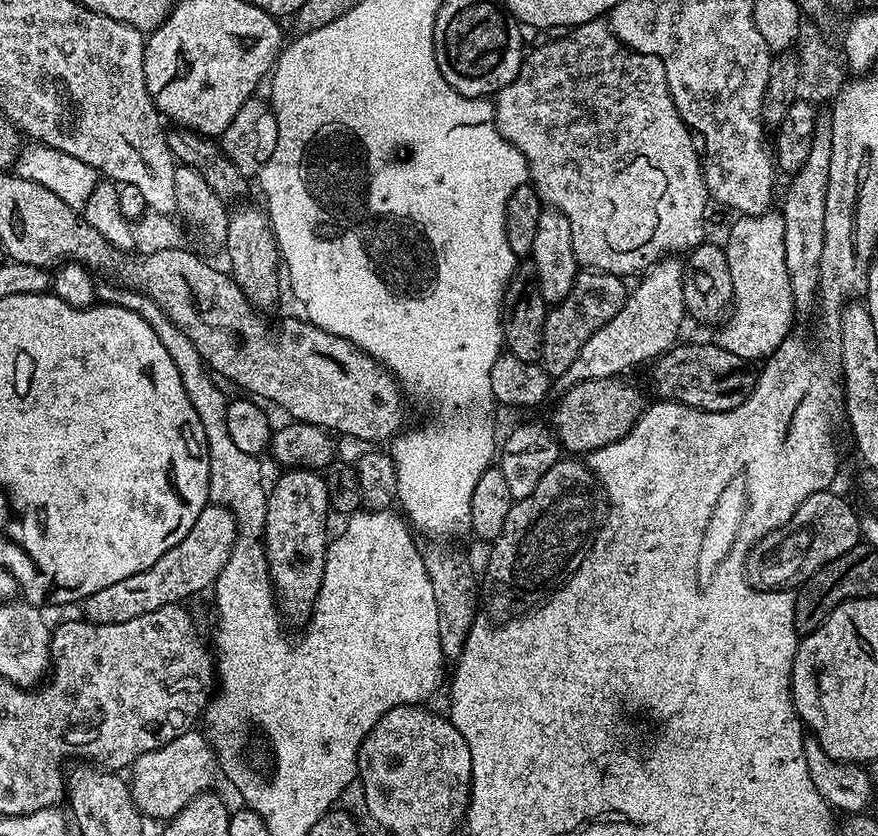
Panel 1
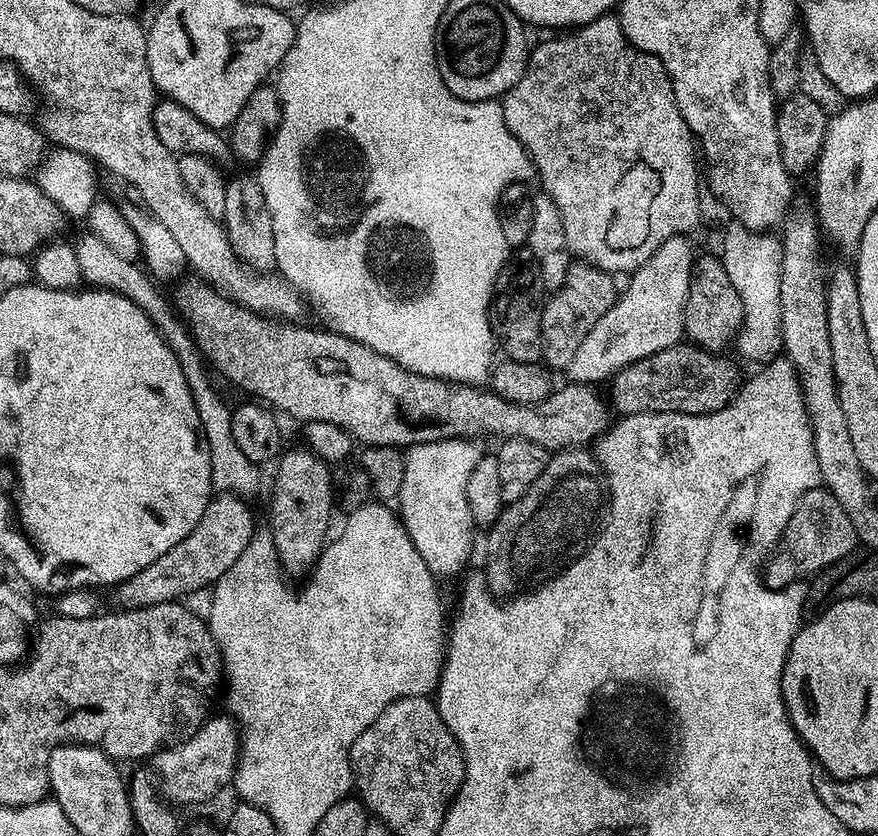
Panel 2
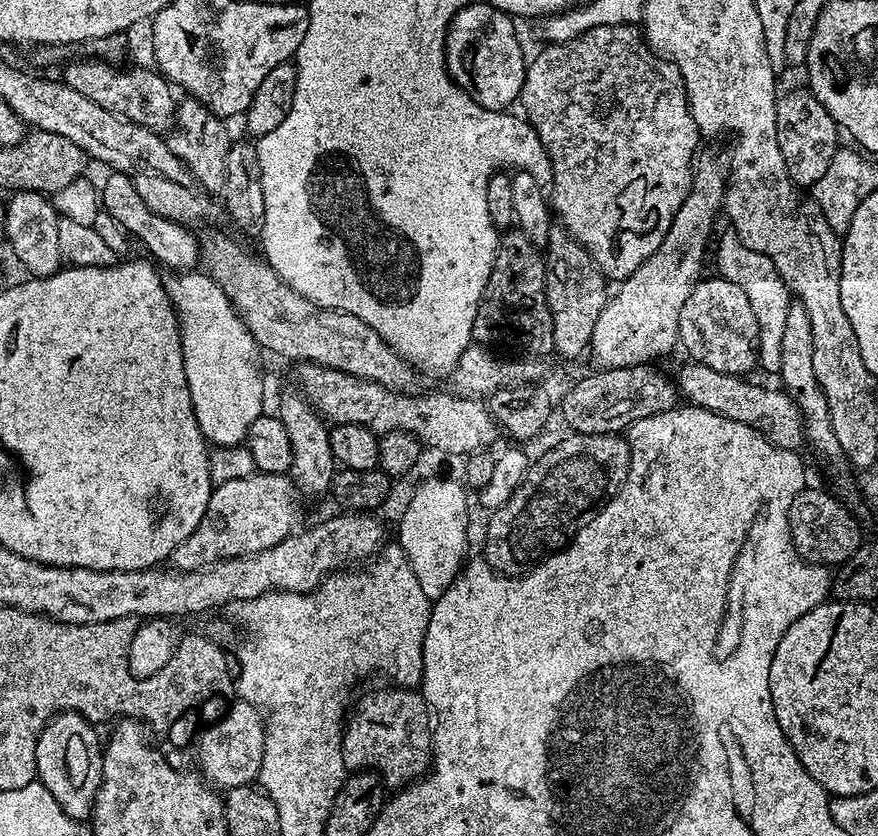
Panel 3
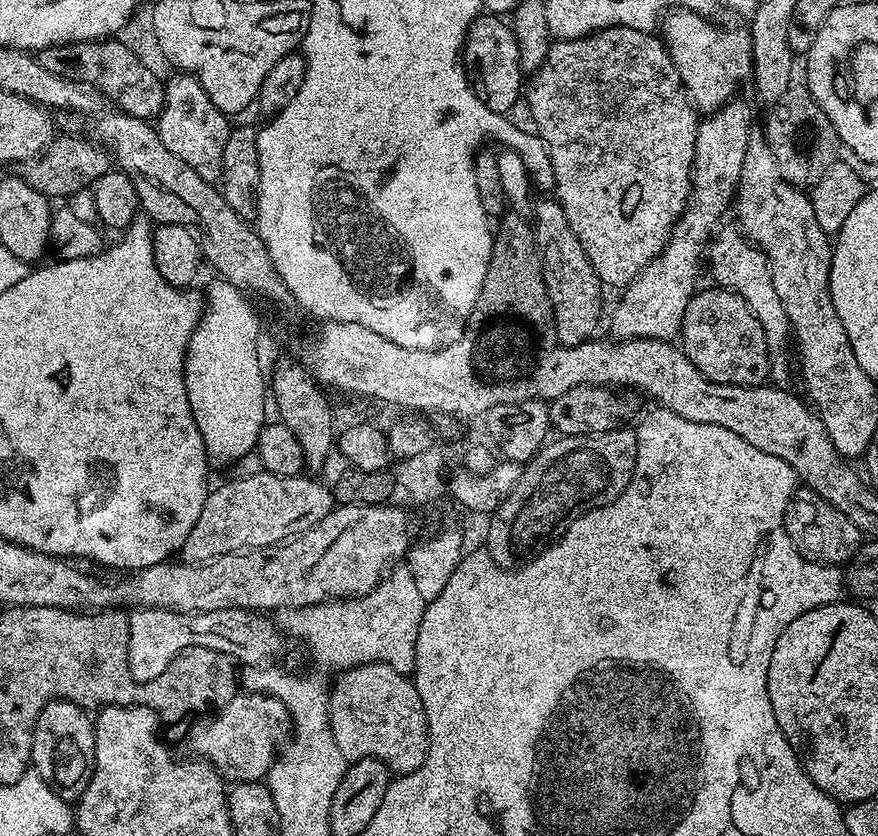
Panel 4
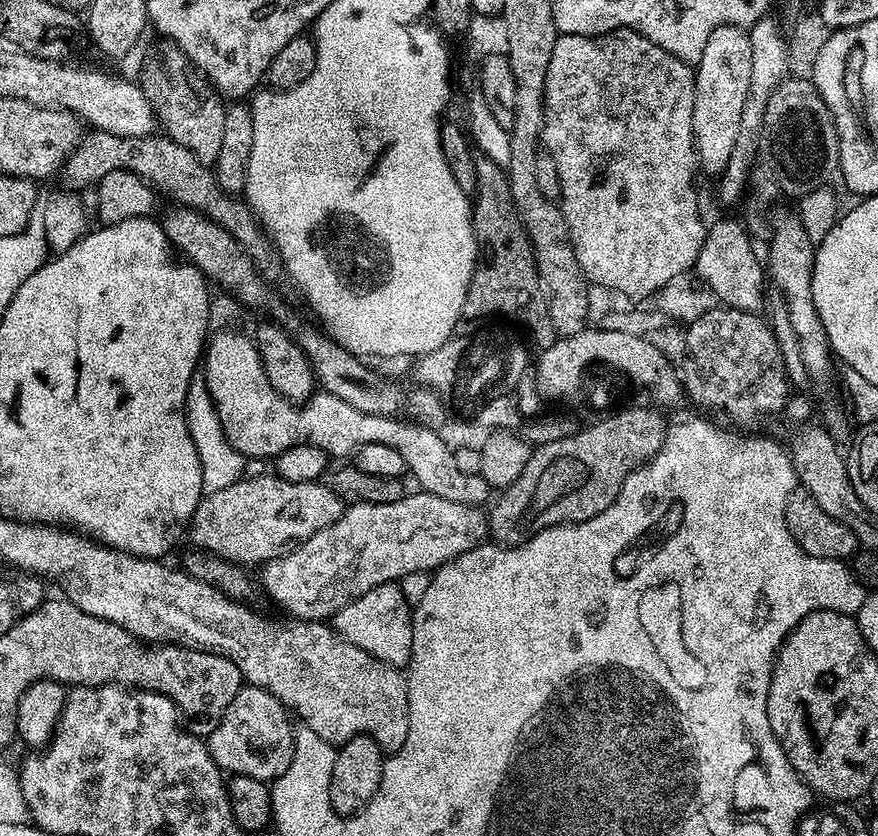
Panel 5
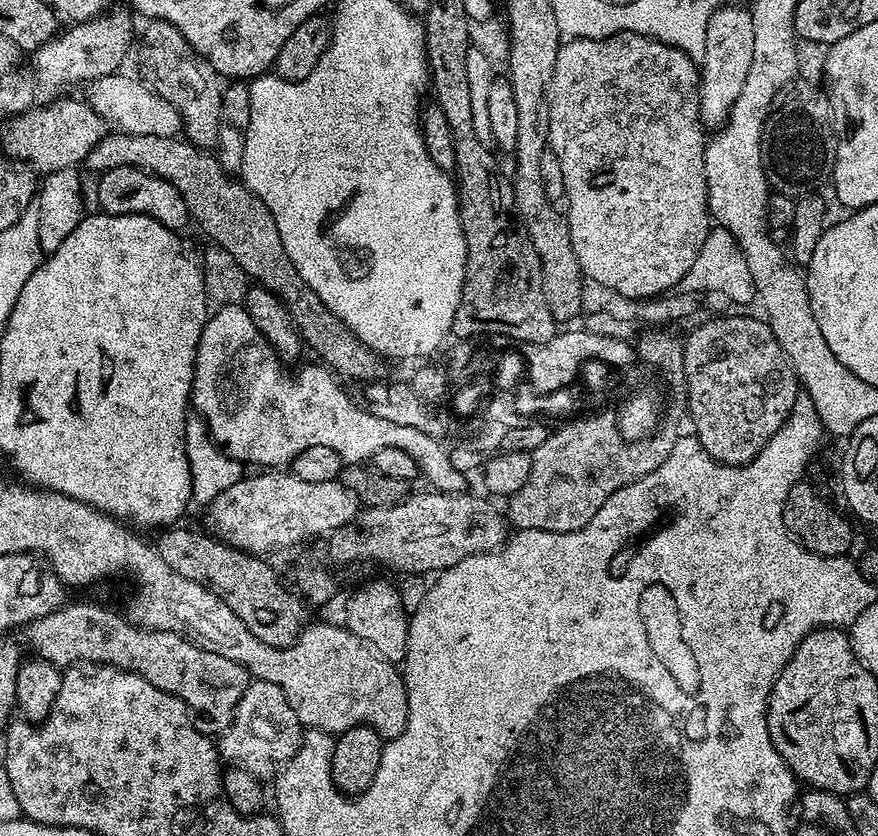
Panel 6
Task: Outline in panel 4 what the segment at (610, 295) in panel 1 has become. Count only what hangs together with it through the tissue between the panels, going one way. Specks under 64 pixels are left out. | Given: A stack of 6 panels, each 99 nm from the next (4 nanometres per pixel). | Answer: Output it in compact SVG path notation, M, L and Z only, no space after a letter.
M555 199L540 200L531 205L530 223L536 234L536 246L540 249L540 265L544 271L546 290L556 319L556 339L563 347L573 348L585 344L597 335L596 327L600 324L600 291L602 285L596 277L582 242L570 230L566 214Z

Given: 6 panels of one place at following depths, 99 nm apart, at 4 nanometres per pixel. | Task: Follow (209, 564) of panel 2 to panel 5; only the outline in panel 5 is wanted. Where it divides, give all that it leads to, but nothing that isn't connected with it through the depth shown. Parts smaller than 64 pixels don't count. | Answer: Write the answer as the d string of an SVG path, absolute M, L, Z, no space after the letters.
M275 474L250 476L234 482L234 486L226 486L226 490L207 493L194 510L190 540L192 536L193 542L198 547L205 548L213 557L225 562L241 560L244 564L257 565L277 555L285 546L306 539L324 526L330 526L341 515L342 501L327 483L286 482Z

